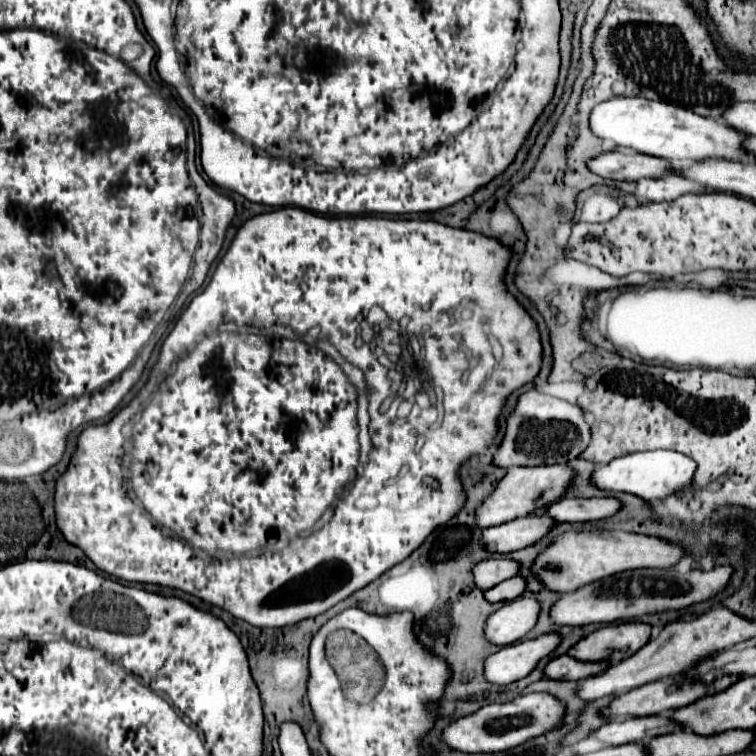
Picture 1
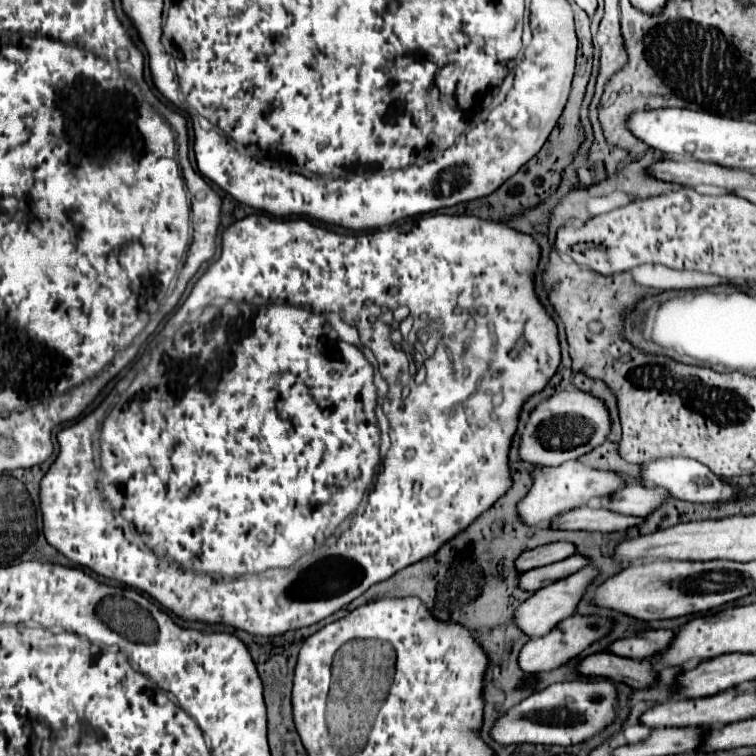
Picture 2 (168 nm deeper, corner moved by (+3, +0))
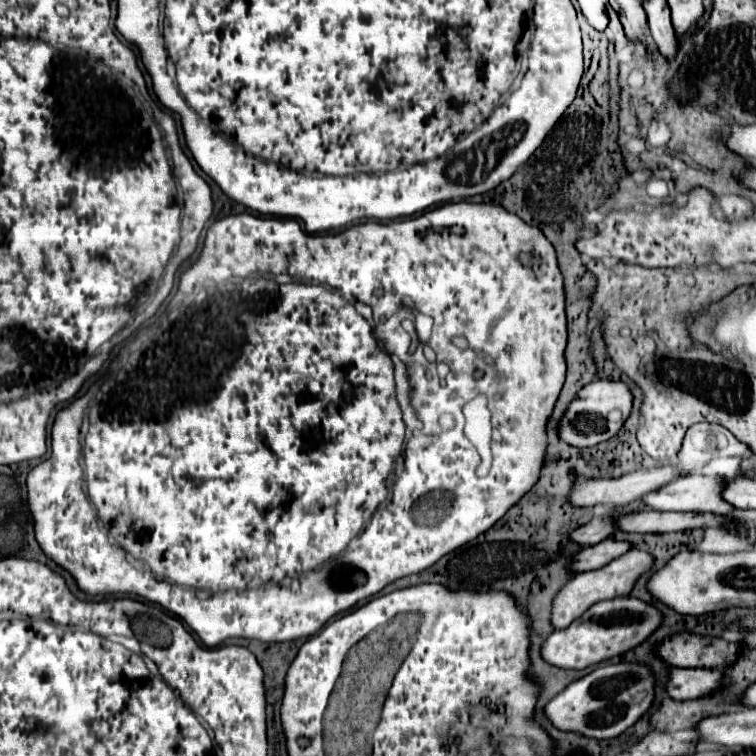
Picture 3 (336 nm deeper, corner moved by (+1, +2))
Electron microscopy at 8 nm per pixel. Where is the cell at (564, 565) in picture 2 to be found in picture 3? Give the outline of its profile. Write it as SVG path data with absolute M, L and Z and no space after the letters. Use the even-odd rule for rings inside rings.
M605 539L597 545L591 545L591 547L585 547L577 557L575 561L571 563L571 569L573 571L591 571L591 569L599 569L603 565L607 565L609 561L621 557L623 553L627 553L631 549L631 543L629 541L615 541L615 539Z

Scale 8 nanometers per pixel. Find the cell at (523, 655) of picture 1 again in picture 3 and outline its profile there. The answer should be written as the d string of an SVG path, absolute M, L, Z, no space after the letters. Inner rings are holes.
M619 597L593 605L567 629L555 631L543 645L543 659L555 667L563 669L585 669L601 661L619 657L629 649L641 645L649 635L653 635L663 623L663 613L637 597Z

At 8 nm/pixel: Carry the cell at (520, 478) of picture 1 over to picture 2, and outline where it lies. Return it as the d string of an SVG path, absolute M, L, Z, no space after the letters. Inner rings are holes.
M567 461L557 467L539 467L533 471L533 483L525 497L517 501L517 515L519 521L525 525L539 525L553 521L563 511L569 511L573 507L581 507L587 503L597 501L603 495L611 495L611 491L621 489L621 479L613 471L599 471L593 467L587 467L579 461Z

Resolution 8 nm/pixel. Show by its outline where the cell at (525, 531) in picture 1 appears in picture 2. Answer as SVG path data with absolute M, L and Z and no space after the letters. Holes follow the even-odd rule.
M575 507L571 511L561 513L557 519L551 521L551 529L585 529L585 531L619 531L619 529L629 529L637 523L641 523L641 517L623 517L615 515L613 511L603 511L601 507Z

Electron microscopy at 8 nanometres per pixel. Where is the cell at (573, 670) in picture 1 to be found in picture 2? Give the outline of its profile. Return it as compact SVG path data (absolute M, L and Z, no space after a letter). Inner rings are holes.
M613 653L589 655L577 663L575 671L587 679L607 677L609 681L625 683L631 689L649 687L655 681L655 673L651 669L651 663L631 661L627 657L619 657Z

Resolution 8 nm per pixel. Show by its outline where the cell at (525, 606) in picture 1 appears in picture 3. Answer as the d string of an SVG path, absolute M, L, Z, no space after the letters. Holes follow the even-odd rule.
M631 549L629 553L613 559L611 563L607 563L601 569L593 569L593 571L585 571L585 573L577 573L563 589L561 593L555 597L553 603L553 625L557 629L565 629L569 627L577 617L581 617L591 605L605 601L605 599L615 599L615 597L625 597L631 593L633 585L637 583L637 579L647 573L655 563L655 557L647 551L639 551L639 549Z

